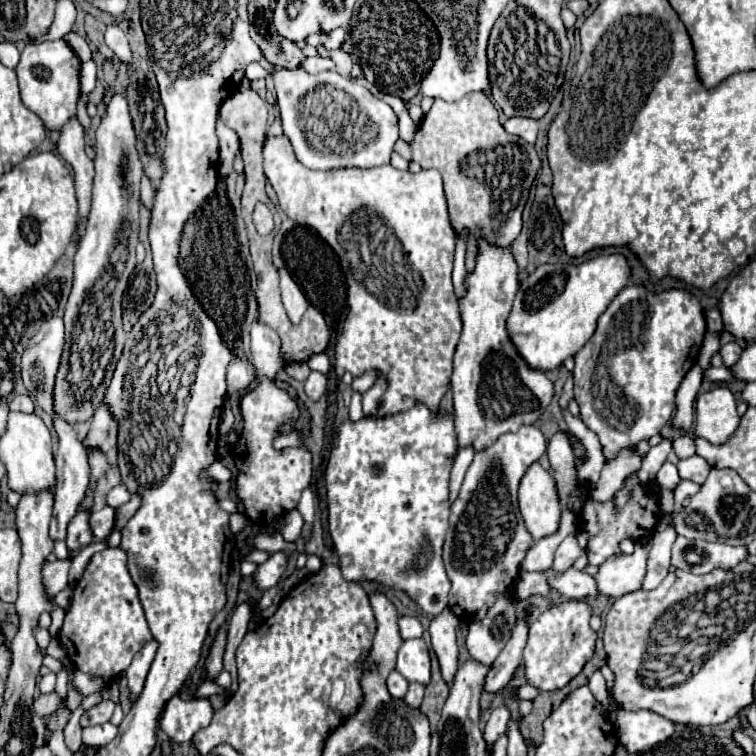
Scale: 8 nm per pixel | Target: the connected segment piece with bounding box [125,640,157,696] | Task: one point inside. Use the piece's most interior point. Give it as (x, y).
(136, 673)

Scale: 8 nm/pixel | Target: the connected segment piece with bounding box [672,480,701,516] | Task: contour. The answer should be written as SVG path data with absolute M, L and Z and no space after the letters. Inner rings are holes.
M681 480L681 484L677 486L675 490L675 512L672 513L676 516L683 508L681 502L687 498L687 496L693 496L701 490L701 484L695 484L695 482L689 482L689 480Z

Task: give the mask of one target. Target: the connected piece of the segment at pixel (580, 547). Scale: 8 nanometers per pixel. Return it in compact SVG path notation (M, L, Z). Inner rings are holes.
M573 532L569 534L561 546L555 552L555 562L553 562L553 570L563 572L567 568L573 566L573 562L585 554L585 546L587 546L589 536L585 532Z

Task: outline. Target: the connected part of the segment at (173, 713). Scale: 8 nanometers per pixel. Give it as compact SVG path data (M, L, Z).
M179 696L171 698L159 718L161 730L173 738L173 742L189 742L193 734L205 728L211 722L213 708L207 698L181 700Z

